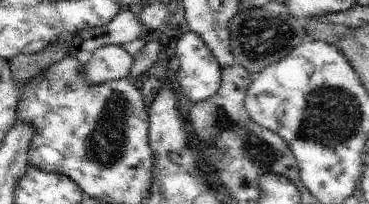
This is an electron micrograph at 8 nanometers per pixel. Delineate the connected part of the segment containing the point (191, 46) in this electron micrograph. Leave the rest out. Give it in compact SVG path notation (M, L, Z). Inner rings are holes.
M191 31L182 34L175 54L181 62L175 86L194 104L212 98L220 89L221 67L202 38Z

